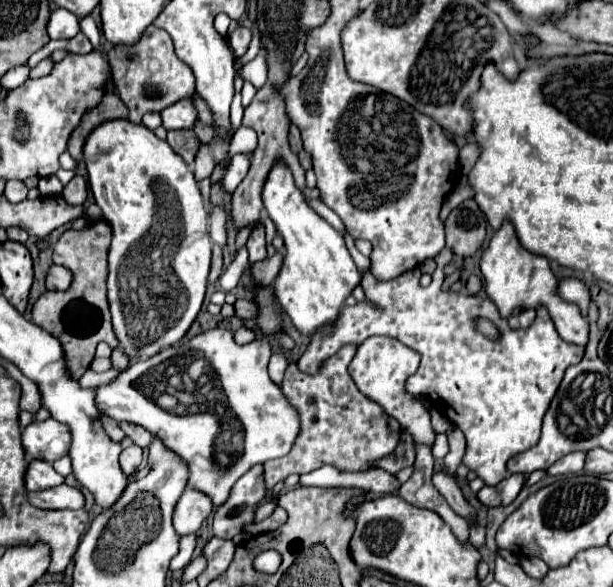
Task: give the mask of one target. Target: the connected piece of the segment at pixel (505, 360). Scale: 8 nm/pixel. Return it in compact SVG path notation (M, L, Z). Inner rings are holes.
M444 248L436 256L436 270L432 274L432 281L428 288L420 286L420 270L414 268L394 280L378 280L372 276L372 272L362 274L362 286L366 296L380 308L374 308L372 304L358 302L356 306L342 308L342 314L338 318L338 324L334 328L324 328L322 332L314 334L308 350L298 360L298 368L306 374L314 374L320 370L322 362L326 362L332 354L336 354L342 346L350 342L364 342L366 338L374 334L390 336L400 340L402 344L410 346L420 354L420 368L414 376L406 380L406 392L412 392L412 396L428 396L432 404L442 404L444 414L454 422L466 436L466 454L464 464L474 470L486 484L498 484L508 476L506 462L528 448L532 448L540 438L540 426L542 418L550 406L550 400L554 398L562 376L568 366L578 364L584 356L584 347L564 342L546 312L546 308L538 308L536 320L524 328L524 330L512 330L502 316L498 316L498 308L490 304L490 298L486 296L464 296L464 294L448 294L440 290L440 279L445 279L444 268L452 259L453 252ZM476 318L488 318L494 322L494 326L500 332L498 340L490 340L484 334L480 334L474 326Z

